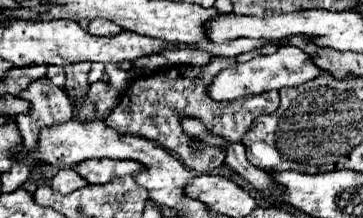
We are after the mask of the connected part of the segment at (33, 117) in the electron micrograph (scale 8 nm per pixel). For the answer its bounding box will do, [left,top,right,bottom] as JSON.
[16,78,72,152]

